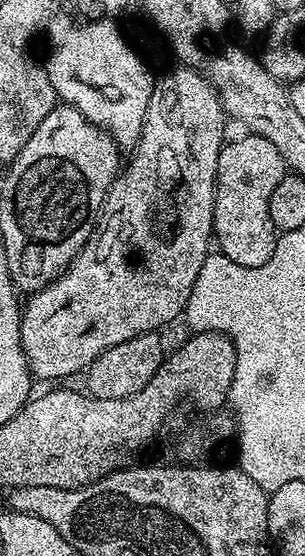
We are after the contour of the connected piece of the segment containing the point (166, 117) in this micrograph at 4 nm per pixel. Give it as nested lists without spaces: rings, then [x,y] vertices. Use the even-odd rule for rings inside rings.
[[[176,65],[176,68],[173,71],[168,71],[164,76],[157,78],[155,82],[152,84],[152,92],[150,93],[150,97],[148,98],[148,104],[146,105],[146,113],[144,114],[144,123],[140,126],[140,139],[136,143],[136,146],[131,148],[129,157],[127,156],[126,162],[123,164],[122,170],[117,174],[116,179],[110,185],[110,189],[106,193],[106,197],[104,198],[104,203],[100,207],[99,216],[94,224],[94,230],[92,232],[91,240],[85,243],[84,248],[80,250],[79,255],[75,255],[72,258],[72,264],[69,267],[64,268],[63,271],[60,272],[60,275],[56,278],[56,280],[52,283],[48,283],[45,287],[40,291],[31,292],[27,296],[26,302],[23,304],[21,313],[20,313],[20,345],[24,350],[24,357],[28,362],[28,370],[32,372],[33,376],[37,380],[40,379],[60,379],[56,381],[64,381],[64,378],[67,375],[76,375],[83,372],[85,369],[90,366],[93,361],[95,361],[103,351],[106,349],[110,349],[114,345],[122,345],[122,341],[130,341],[130,337],[138,337],[139,335],[144,335],[148,331],[159,332],[161,330],[160,327],[164,327],[167,323],[172,323],[176,318],[183,316],[185,314],[186,308],[188,306],[188,298],[190,297],[190,289],[194,285],[194,281],[198,277],[198,273],[202,269],[202,265],[206,261],[206,257],[210,253],[210,240],[213,238],[212,233],[212,218],[214,217],[214,193],[216,192],[216,170],[218,169],[218,153],[220,152],[221,147],[224,146],[226,142],[226,136],[224,136],[224,123],[226,124],[226,116],[224,114],[224,110],[222,109],[222,105],[220,104],[220,98],[216,96],[216,90],[209,85],[207,79],[204,78],[203,75],[200,74],[199,71],[195,71],[192,67],[186,67],[183,65]],[[152,214],[156,214],[160,219],[168,219],[172,215],[172,219],[176,224],[172,227],[172,235],[152,235]]]

